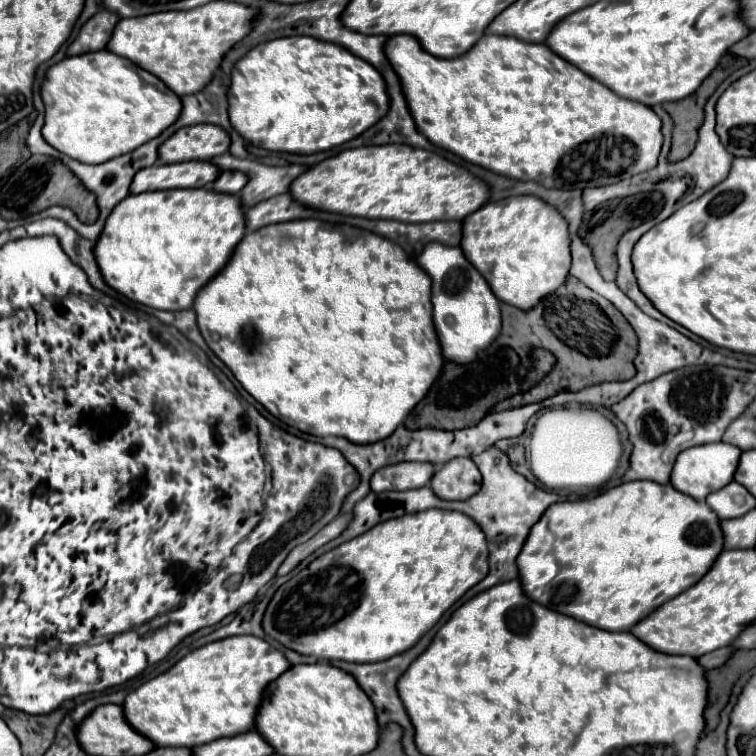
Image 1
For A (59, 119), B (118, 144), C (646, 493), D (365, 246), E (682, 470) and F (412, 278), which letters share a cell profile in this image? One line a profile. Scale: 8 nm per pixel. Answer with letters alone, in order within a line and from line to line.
A B
C
D F
E

